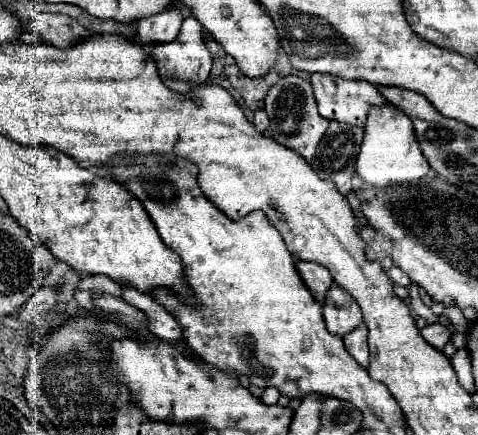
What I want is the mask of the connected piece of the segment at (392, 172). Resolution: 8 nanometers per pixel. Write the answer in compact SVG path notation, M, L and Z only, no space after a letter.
M395 106L371 110L371 116L367 118L367 126L365 126L361 152L355 162L355 174L367 184L389 188L395 184L409 184L409 182L423 180L429 172L431 172L431 166L427 164L425 156L419 150L413 124L407 118L407 114L403 114Z

